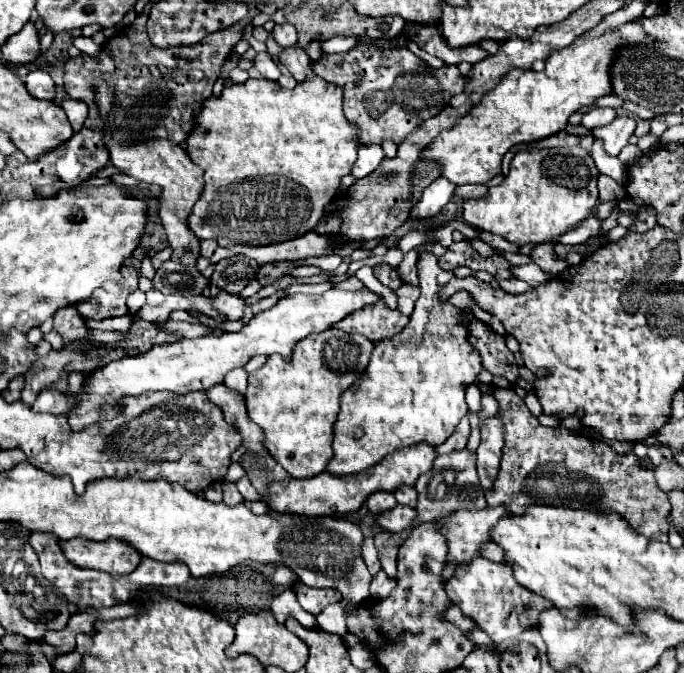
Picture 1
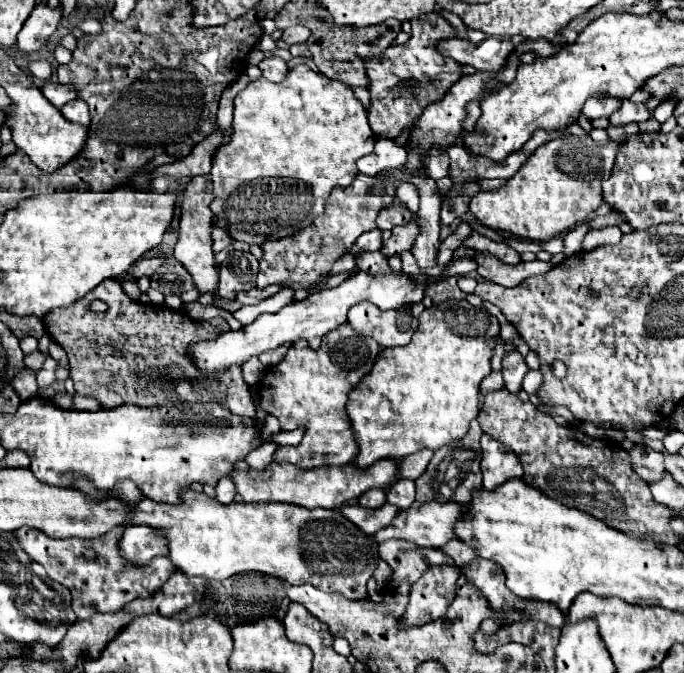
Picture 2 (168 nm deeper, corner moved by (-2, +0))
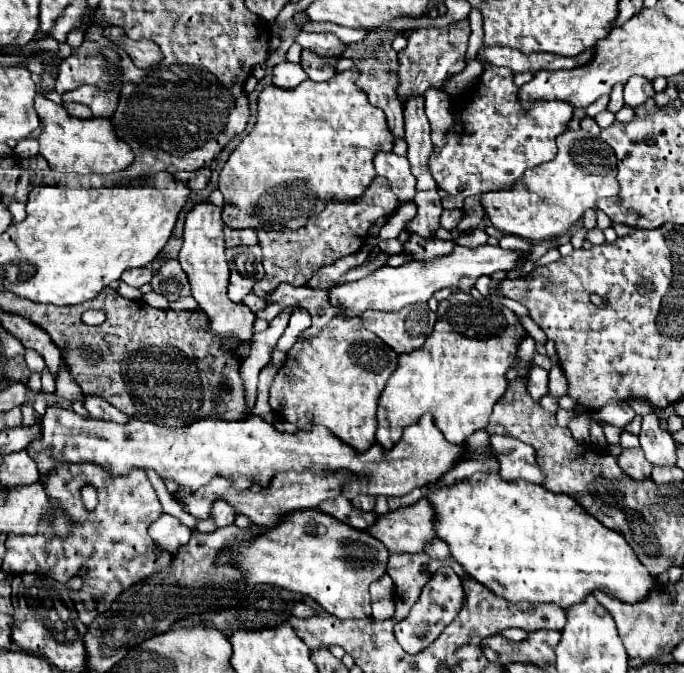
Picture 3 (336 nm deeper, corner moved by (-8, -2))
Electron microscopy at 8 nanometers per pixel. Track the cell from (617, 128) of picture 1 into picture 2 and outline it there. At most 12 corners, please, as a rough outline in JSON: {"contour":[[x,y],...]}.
{"contour":[[624,98],[622,106],[610,116],[610,124],[644,122],[650,118],[646,104]]}

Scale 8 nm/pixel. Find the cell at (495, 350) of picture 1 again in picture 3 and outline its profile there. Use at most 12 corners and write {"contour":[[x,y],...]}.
{"contour":[[528,368],[528,392],[536,400],[548,394],[548,370]]}

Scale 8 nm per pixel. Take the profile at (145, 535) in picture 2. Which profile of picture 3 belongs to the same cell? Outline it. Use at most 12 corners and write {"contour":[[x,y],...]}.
{"contour":[[162,514],[148,534],[158,550],[174,556],[192,530]]}

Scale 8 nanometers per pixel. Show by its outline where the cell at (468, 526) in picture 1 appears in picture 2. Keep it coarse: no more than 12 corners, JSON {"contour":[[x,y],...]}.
{"contour":[[414,502],[374,540],[440,548],[454,540],[460,504]]}

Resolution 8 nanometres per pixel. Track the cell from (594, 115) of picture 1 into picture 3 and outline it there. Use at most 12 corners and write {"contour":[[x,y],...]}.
{"contour":[[622,84],[610,94],[608,110],[616,114],[624,106]]}

